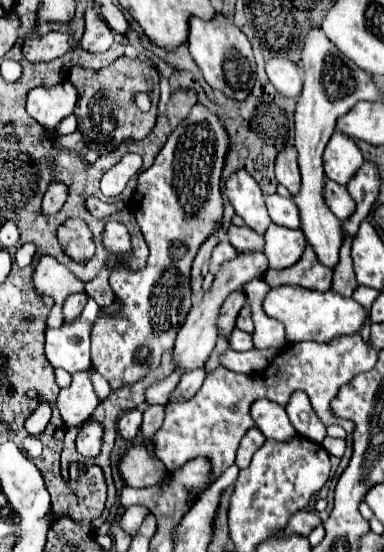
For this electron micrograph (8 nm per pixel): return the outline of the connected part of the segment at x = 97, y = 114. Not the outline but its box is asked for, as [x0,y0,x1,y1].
[67,57,159,147]

